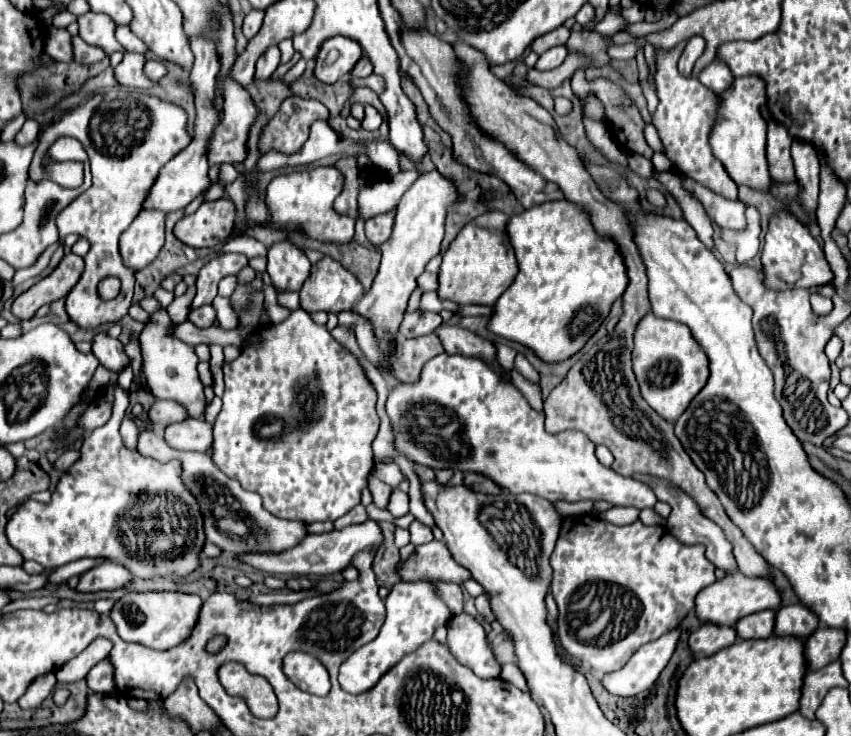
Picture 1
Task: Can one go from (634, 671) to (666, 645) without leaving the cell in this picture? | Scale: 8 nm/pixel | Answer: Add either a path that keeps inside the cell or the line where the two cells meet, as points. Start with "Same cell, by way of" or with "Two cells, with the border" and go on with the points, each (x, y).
Same cell, by way of (650, 654)

